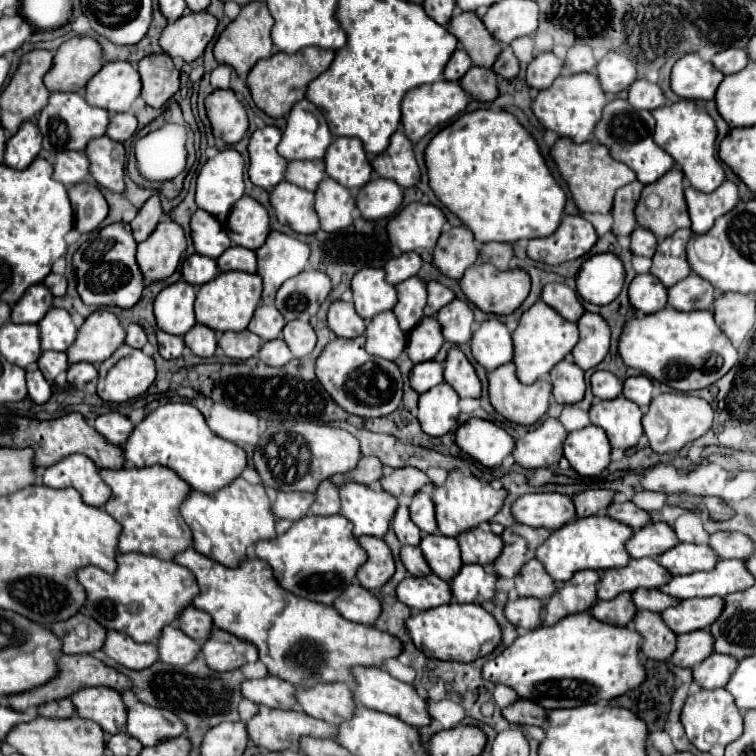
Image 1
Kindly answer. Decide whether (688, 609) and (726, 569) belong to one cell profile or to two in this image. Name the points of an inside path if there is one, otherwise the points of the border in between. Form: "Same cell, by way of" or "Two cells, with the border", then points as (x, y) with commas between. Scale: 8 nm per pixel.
Two cells, with the border (682, 601), (689, 598), (698, 597), (720, 596), (721, 598), (724, 598)

